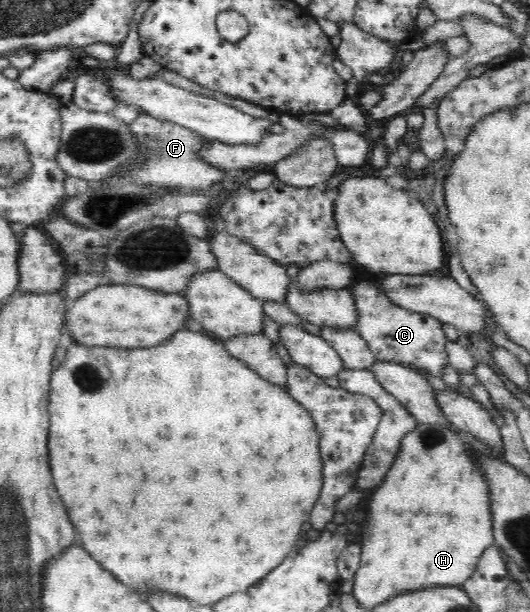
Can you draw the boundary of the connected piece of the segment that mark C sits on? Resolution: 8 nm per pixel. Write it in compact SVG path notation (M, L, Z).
M368 278L357 281L351 293L357 302L358 320L355 329L366 340L371 351L377 354L378 359L396 361L404 366L412 365L432 376L443 378L444 368L449 364L448 354L445 353L449 341L437 318L396 306Z

